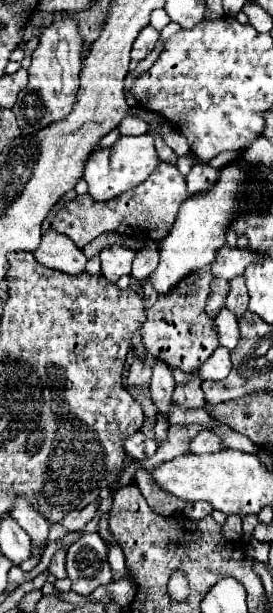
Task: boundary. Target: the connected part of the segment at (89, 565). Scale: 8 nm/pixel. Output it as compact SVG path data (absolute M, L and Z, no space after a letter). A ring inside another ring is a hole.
M98 533L84 535L74 545L70 545L66 571L72 581L72 591L80 595L90 595L94 589L112 581L106 545Z

